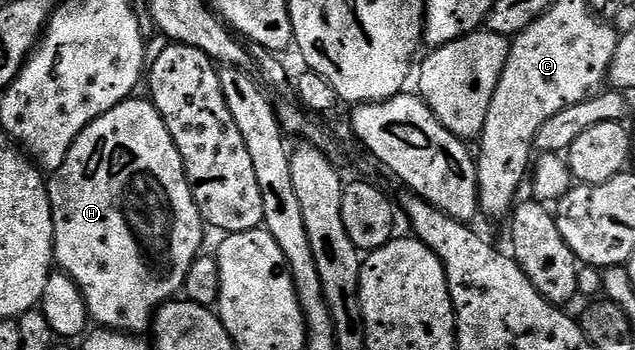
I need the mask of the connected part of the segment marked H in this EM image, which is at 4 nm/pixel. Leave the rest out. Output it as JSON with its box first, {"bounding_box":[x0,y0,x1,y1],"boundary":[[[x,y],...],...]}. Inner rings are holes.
{"bounding_box":[48,98,204,334],"boundary":[[[131,98],[122,104],[117,104],[112,110],[108,110],[108,114],[92,121],[76,138],[72,150],[68,150],[68,158],[64,158],[64,166],[60,166],[60,170],[53,172],[48,180],[52,226],[54,227],[54,259],[57,267],[70,276],[74,285],[81,290],[89,319],[93,323],[94,320],[98,323],[95,325],[111,332],[127,334],[142,334],[145,328],[147,331],[151,327],[154,313],[182,292],[182,283],[186,281],[188,266],[192,266],[192,262],[203,251],[204,221],[192,198],[192,190],[186,177],[184,162],[180,158],[180,150],[176,142],[172,142],[172,134],[168,134],[168,126],[162,115],[155,110],[154,105],[149,99],[138,99]]]}

